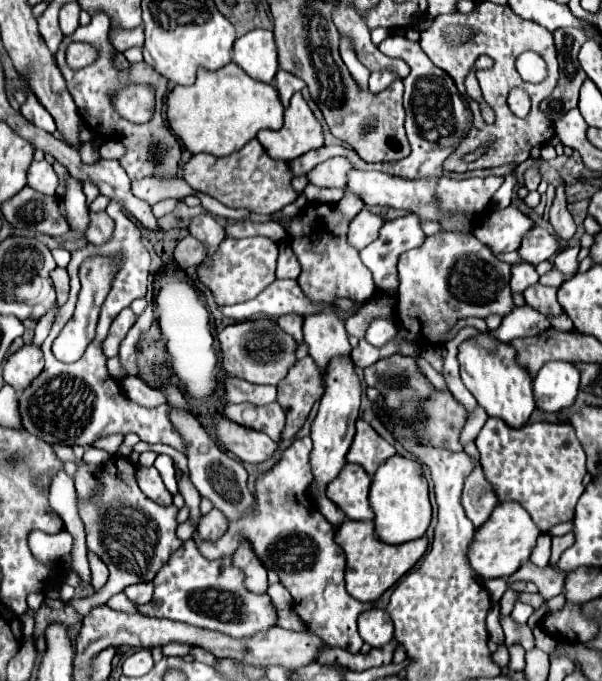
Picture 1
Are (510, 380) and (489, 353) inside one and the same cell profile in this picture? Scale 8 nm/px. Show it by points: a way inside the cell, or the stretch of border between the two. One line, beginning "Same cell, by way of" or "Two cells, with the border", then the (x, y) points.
Same cell, by way of (492, 371)

